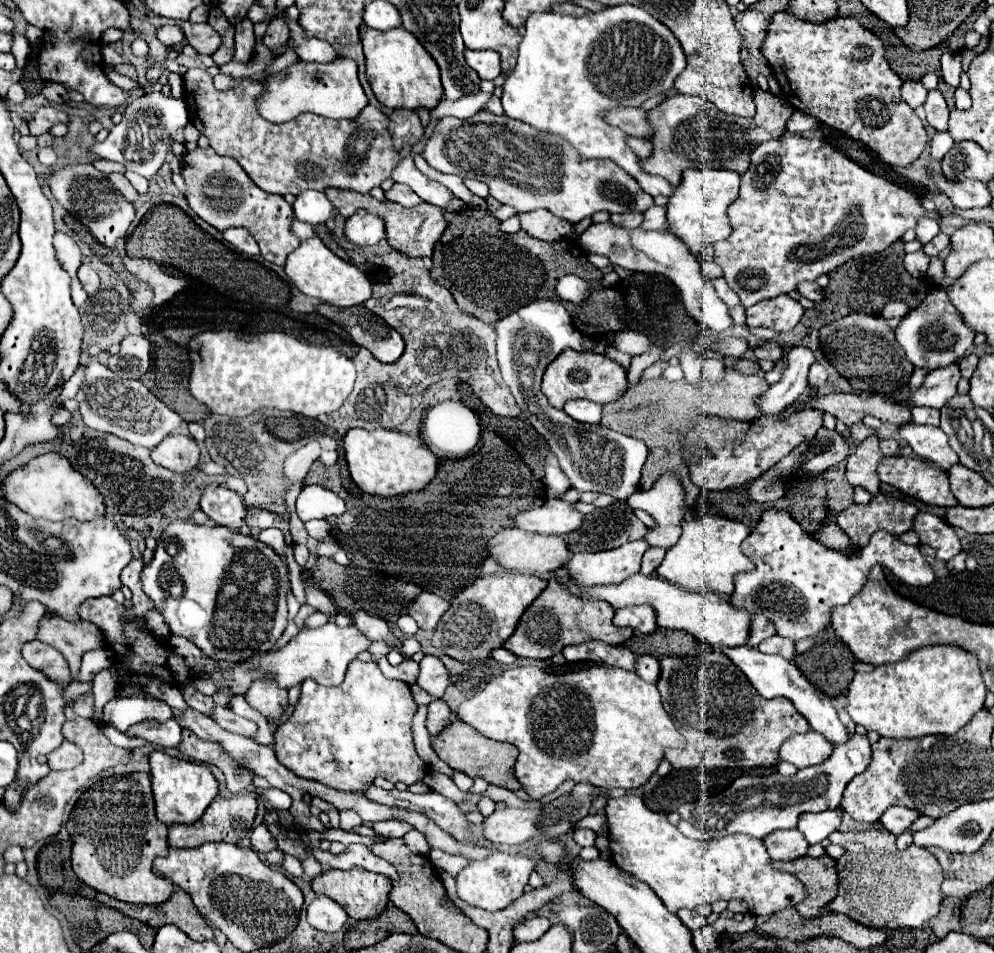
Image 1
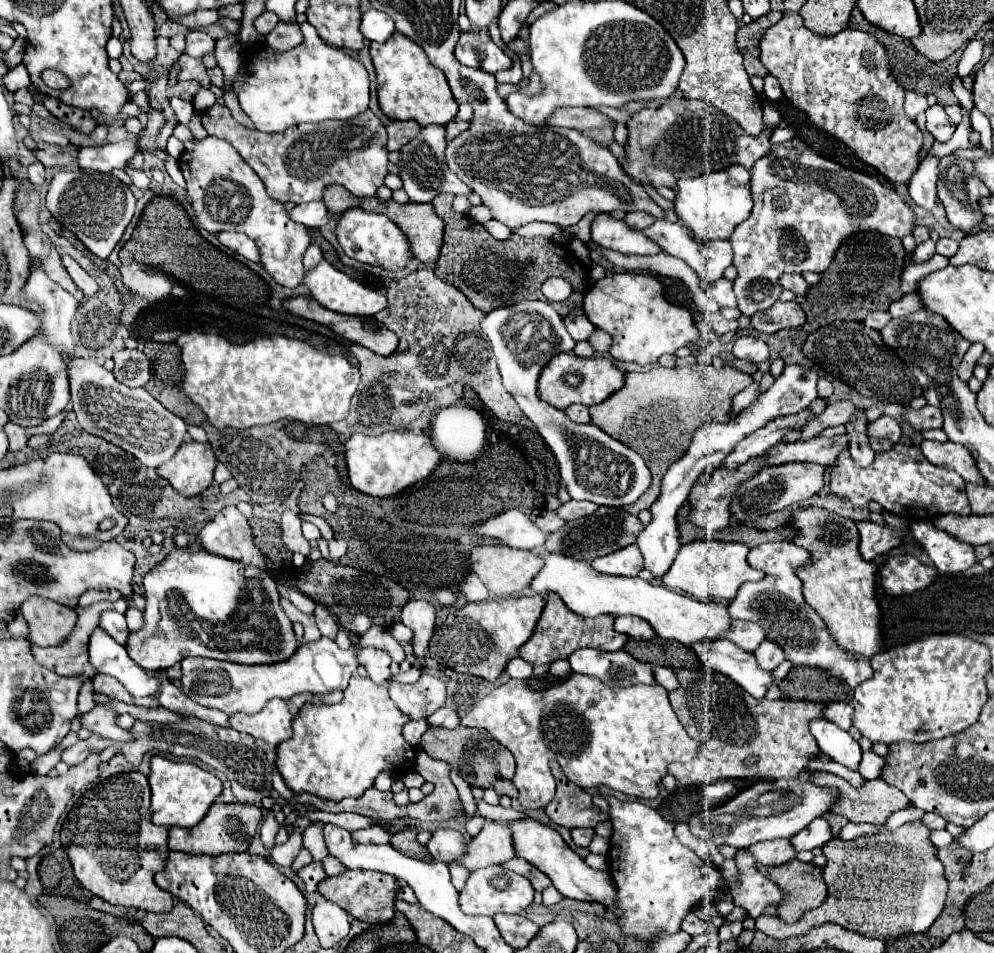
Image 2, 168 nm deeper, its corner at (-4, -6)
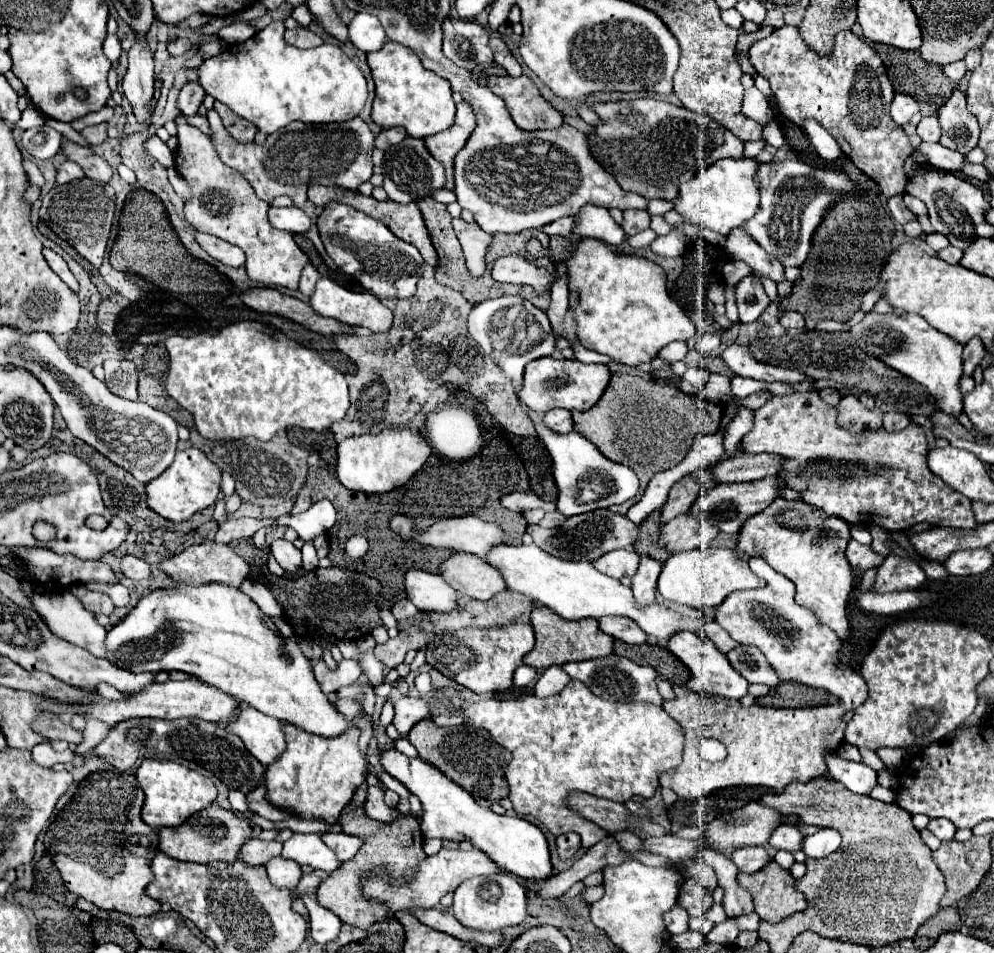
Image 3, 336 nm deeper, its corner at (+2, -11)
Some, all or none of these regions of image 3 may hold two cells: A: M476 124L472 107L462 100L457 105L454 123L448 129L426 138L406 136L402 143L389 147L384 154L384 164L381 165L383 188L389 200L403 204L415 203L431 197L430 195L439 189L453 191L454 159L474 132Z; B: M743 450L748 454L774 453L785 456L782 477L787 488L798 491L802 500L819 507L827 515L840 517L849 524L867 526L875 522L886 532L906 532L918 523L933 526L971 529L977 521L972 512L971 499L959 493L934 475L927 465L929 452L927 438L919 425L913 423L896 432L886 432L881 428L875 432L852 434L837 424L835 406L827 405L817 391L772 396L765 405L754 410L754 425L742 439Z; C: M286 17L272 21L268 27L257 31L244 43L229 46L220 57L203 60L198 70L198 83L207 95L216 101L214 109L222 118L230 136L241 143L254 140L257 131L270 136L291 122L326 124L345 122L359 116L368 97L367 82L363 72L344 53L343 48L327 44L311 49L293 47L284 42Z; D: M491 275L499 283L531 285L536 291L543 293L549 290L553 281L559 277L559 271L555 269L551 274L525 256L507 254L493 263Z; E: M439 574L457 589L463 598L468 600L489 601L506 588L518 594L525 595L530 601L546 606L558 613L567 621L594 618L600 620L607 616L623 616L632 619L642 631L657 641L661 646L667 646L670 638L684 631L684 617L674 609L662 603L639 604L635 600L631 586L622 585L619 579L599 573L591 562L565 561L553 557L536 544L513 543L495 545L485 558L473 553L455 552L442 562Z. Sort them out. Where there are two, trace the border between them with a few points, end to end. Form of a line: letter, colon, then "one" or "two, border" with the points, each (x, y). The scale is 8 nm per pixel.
A: two, border (425, 138), (426, 148), (445, 169), (445, 188)
B: one
C: two, border (216, 100), (223, 102), (235, 114), (249, 120), (257, 130)
D: one
E: two, border (484, 559), (501, 574), (507, 587)

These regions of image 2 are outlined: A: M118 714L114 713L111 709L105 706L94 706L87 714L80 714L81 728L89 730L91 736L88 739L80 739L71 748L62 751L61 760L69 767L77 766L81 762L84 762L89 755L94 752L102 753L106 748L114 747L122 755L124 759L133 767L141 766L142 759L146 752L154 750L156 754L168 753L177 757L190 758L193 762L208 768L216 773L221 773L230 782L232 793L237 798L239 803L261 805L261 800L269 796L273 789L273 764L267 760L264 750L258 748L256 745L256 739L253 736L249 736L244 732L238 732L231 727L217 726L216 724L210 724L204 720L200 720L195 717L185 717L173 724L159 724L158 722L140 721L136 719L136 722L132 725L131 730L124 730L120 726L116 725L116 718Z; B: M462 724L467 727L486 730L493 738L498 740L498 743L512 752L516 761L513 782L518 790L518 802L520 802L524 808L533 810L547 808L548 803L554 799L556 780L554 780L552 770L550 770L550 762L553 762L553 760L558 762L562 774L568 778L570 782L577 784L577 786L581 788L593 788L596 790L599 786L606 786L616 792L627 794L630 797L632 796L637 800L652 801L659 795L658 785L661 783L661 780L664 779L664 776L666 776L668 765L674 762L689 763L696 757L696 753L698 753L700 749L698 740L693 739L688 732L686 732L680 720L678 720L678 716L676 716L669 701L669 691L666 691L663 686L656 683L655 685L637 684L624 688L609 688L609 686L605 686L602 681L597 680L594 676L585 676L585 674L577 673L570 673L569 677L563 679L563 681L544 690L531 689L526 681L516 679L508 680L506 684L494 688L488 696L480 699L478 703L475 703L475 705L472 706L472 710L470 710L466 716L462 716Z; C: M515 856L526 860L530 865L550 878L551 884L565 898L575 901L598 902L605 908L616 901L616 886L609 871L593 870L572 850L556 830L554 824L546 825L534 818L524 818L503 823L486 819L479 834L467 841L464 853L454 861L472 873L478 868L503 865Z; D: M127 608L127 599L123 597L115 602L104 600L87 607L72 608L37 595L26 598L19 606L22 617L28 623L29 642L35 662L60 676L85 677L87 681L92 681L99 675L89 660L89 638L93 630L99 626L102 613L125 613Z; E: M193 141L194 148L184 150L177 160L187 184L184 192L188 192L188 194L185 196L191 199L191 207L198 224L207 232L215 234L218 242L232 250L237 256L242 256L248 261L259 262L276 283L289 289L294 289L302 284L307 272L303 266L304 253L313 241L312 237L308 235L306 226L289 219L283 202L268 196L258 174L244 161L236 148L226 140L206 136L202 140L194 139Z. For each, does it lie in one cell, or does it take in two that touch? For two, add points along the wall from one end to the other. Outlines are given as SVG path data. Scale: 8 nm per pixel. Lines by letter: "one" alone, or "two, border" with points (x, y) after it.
A: two, border (129, 730), (132, 736), (128, 741), (114, 740), (98, 736), (94, 733), (91, 734)
B: one
C: two, border (507, 823), (511, 831), (511, 844), (515, 855)
D: two, border (76, 608), (76, 619), (73, 628), (61, 642), (56, 645), (31, 645)
E: two, border (215, 234), (223, 230), (244, 233), (257, 247), (259, 261)

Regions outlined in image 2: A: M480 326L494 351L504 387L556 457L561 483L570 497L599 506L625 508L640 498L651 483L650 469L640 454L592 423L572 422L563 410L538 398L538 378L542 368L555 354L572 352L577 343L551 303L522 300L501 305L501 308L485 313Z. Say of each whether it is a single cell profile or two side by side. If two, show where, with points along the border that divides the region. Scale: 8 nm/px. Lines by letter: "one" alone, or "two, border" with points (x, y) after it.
A: one

